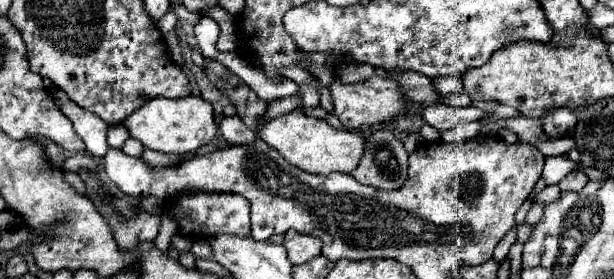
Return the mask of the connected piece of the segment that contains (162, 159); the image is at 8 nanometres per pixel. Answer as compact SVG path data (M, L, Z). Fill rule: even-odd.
M144 150L142 158L148 160L148 164L154 164L158 168L182 162L182 156L178 156L178 154L162 154L162 152L154 152L154 150Z

